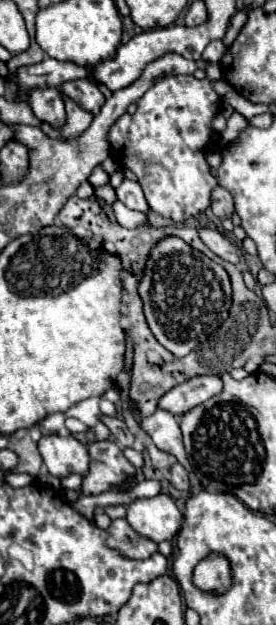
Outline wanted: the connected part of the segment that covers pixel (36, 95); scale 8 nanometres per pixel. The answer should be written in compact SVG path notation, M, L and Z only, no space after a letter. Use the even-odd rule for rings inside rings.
M32 89L30 107L40 121L46 121L50 127L60 129L66 123L66 111L58 89Z

